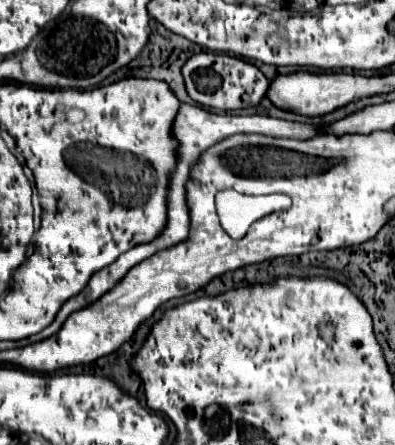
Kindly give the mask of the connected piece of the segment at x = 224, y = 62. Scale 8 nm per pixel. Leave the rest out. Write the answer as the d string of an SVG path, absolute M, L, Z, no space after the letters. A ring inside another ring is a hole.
M208 52L208 54L194 54L186 64L184 64L184 78L186 78L186 88L188 88L188 94L202 106L210 106L210 108L216 108L216 110L240 110L240 108L250 108L250 106L258 106L262 98L266 98L266 92L268 92L268 86L270 86L270 80L250 62L244 62L236 56L230 56L230 54L214 54L214 52ZM198 68L210 68L214 70L216 74L222 76L222 86L214 92L206 92L206 90L198 90L196 84L194 84L194 74Z

